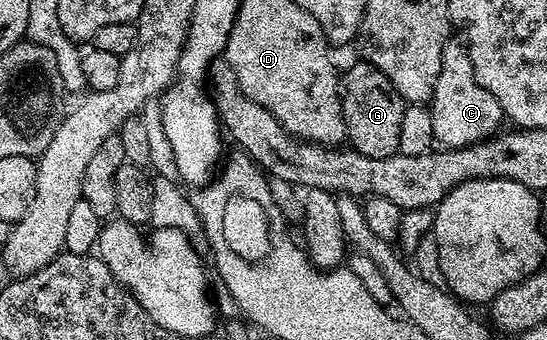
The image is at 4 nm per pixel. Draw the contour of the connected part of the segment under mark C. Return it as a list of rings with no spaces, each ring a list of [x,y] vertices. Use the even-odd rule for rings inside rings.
[[[459,40],[448,41],[444,45],[441,76],[437,76],[437,88],[429,109],[433,116],[433,136],[436,143],[452,150],[460,150],[464,146],[472,146],[474,142],[490,139],[500,129],[499,121],[504,121],[505,118],[495,97],[477,80],[466,45]]]

